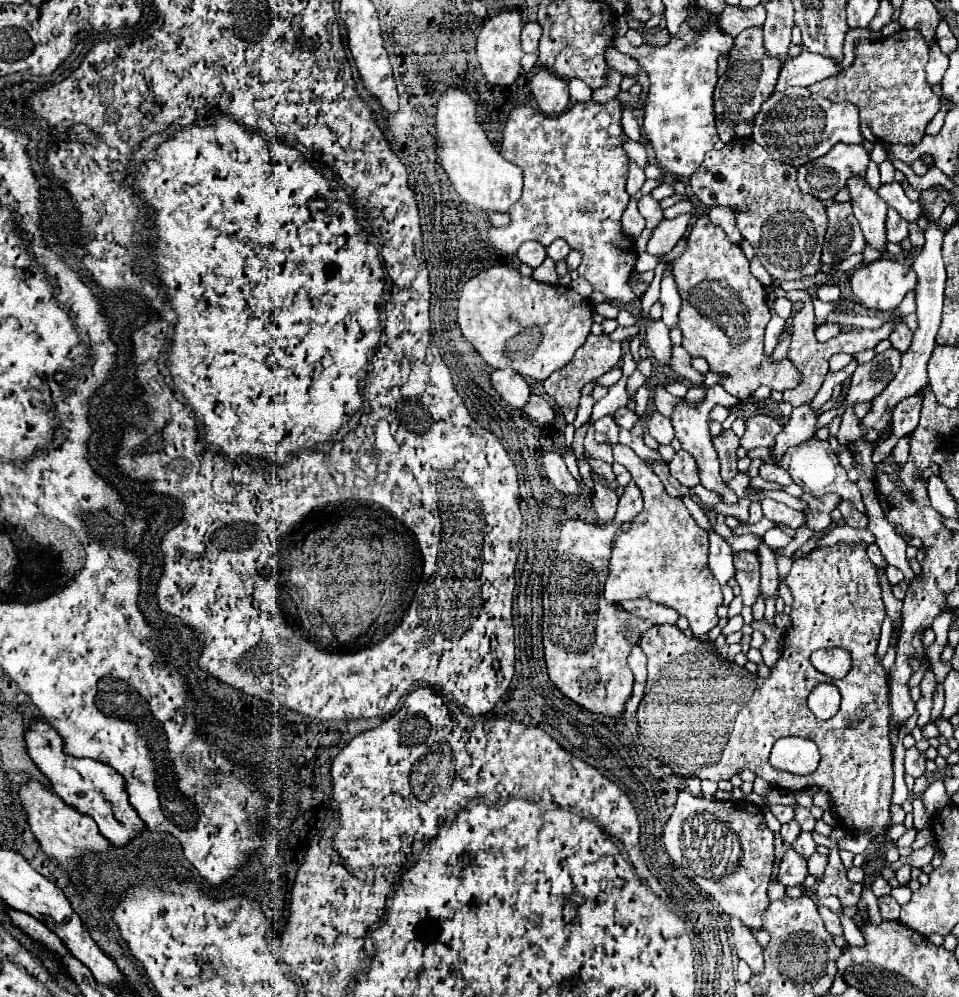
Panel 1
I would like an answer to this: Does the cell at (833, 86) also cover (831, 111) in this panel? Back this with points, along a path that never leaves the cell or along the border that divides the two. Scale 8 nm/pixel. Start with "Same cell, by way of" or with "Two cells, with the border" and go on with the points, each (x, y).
Two cells, with the border (807, 87), (812, 94), (826, 98), (826, 100), (831, 102), (855, 104), (860, 112), (860, 121)

